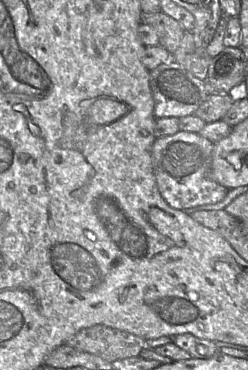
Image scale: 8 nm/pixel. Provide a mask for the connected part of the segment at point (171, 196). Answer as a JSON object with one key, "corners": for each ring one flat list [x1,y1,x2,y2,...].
{"corners":[[178,131,156,138,152,145,154,174,158,190,171,207,178,210,215,204,223,200,228,189,209,178,214,143,199,133]]}

